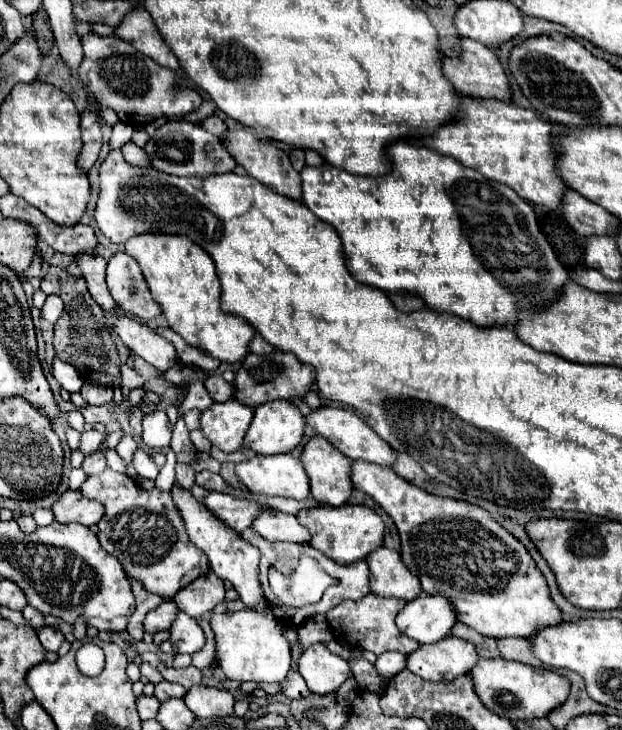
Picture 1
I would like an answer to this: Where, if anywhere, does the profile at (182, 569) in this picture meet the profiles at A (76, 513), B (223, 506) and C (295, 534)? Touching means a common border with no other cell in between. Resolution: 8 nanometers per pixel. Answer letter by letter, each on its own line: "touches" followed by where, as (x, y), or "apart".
A: touches (95, 501)
B: apart
C: apart

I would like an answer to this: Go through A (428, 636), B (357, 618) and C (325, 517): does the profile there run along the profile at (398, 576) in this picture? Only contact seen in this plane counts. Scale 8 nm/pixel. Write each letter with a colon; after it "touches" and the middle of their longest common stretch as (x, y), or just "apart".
A: touches (416, 597)
B: touches (388, 597)
C: touches (374, 550)

